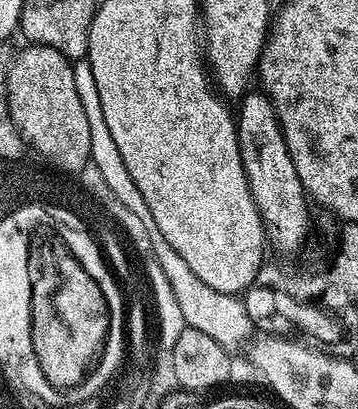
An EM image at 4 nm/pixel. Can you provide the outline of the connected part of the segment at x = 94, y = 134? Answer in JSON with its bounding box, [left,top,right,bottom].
[74,61,253,353]

